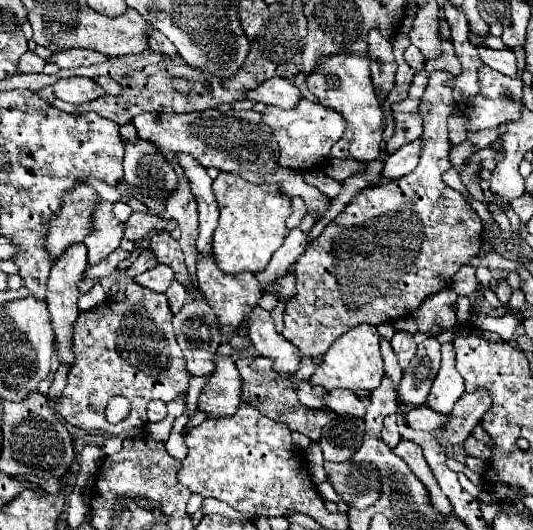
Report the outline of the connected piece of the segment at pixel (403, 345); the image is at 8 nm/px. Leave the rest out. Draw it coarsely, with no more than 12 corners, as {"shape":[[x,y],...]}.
{"shape":[[396,331],[390,343],[400,367],[410,363],[416,343],[410,333]]}

